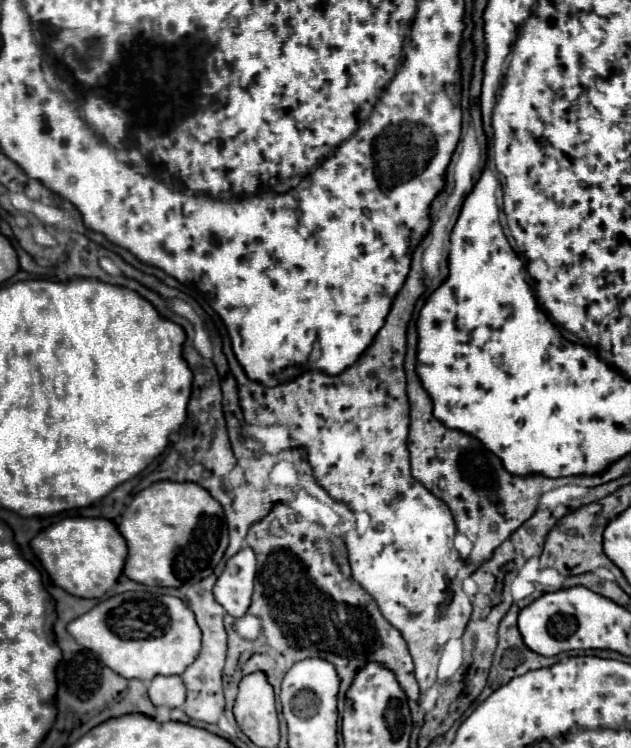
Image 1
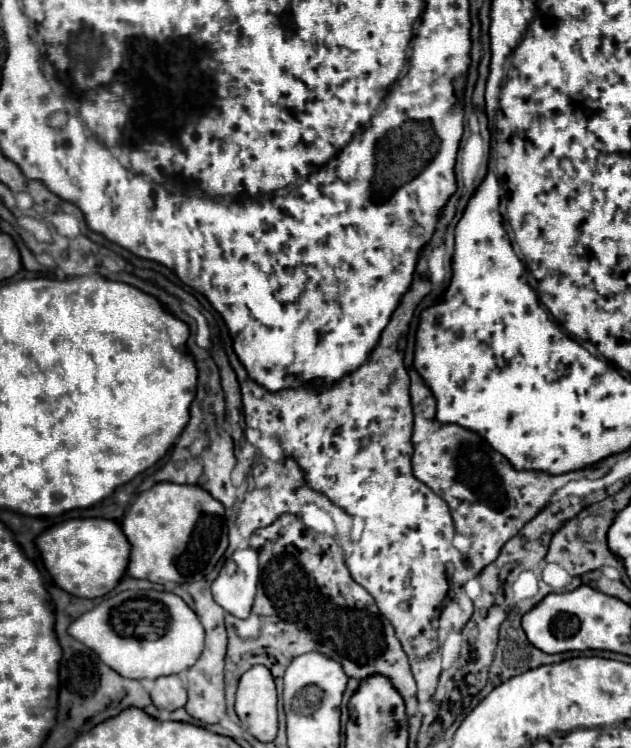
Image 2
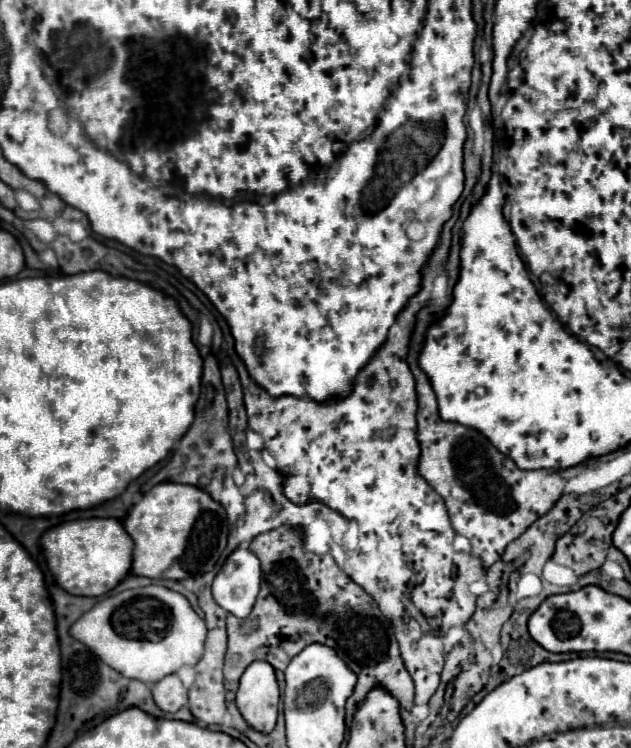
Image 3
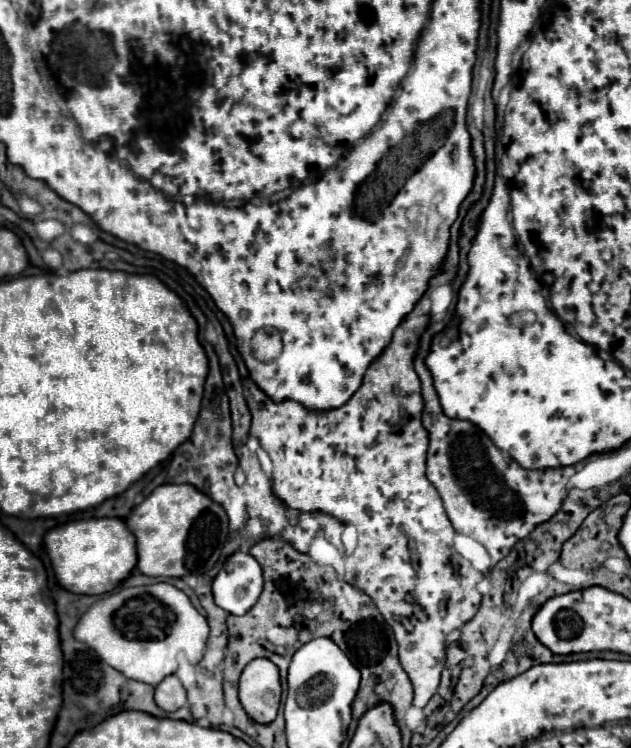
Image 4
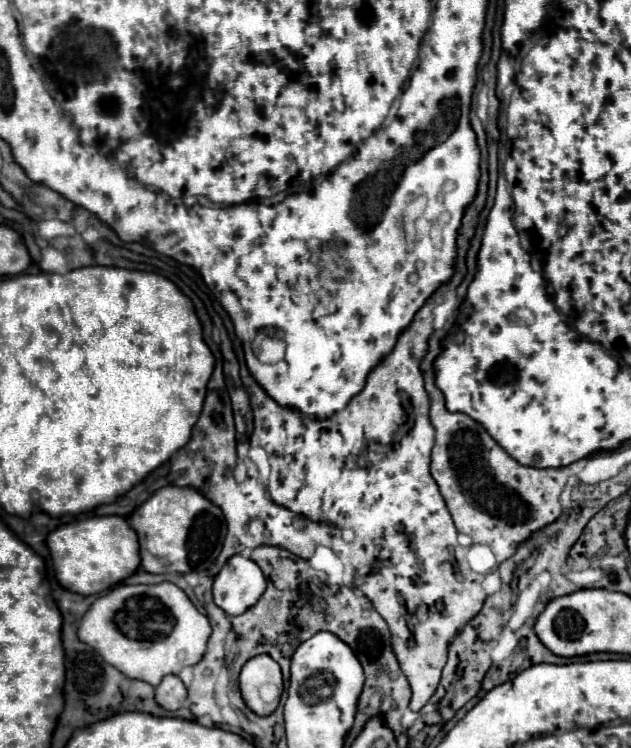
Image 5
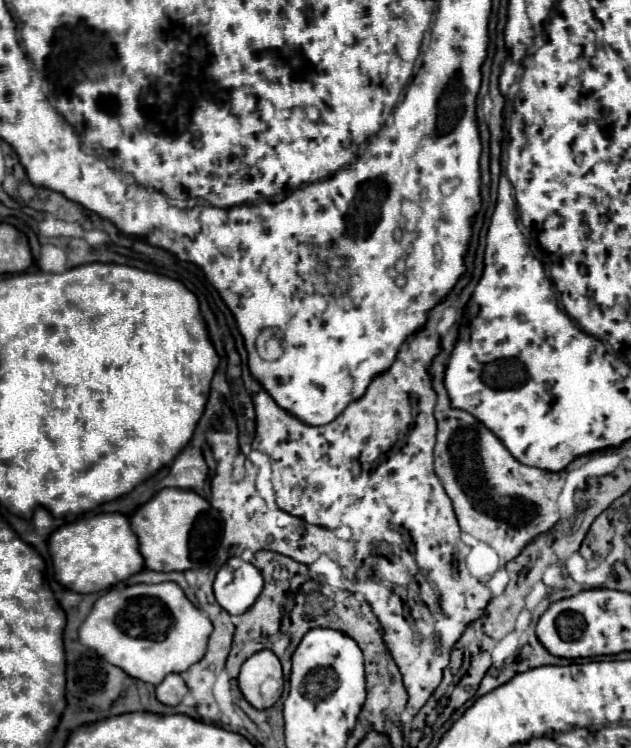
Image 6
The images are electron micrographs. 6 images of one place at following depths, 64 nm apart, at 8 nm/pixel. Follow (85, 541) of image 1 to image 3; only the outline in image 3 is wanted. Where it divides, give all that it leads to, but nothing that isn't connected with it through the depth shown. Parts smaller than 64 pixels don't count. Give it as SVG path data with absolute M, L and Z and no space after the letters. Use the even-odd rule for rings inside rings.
M88 518L63 522L42 536L42 548L46 552L48 568L56 576L56 582L76 596L102 596L114 590L124 580L132 566L132 538L124 532L124 526L116 518Z

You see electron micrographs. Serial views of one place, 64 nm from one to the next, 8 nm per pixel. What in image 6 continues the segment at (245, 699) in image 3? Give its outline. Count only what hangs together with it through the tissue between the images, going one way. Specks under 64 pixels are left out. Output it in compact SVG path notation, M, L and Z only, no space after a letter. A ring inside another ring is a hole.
M260 650L252 654L240 668L238 686L244 698L258 710L270 708L282 694L282 666L274 652Z

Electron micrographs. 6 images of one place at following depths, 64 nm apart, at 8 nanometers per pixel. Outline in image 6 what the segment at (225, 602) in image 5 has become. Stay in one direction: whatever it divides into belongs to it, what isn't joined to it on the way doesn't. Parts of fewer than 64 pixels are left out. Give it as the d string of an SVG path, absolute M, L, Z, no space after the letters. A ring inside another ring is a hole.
M230 558L214 580L214 594L218 604L228 614L244 614L260 596L264 580L260 570L240 558Z

